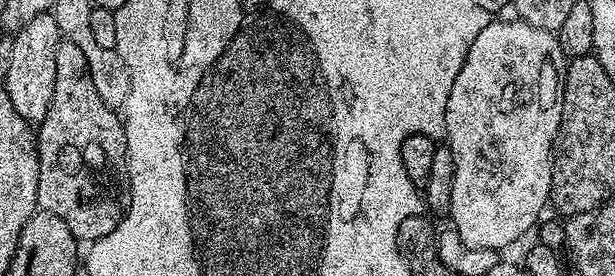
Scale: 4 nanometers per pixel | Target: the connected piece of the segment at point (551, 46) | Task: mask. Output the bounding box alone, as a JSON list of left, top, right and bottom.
[445,21,562,253]

